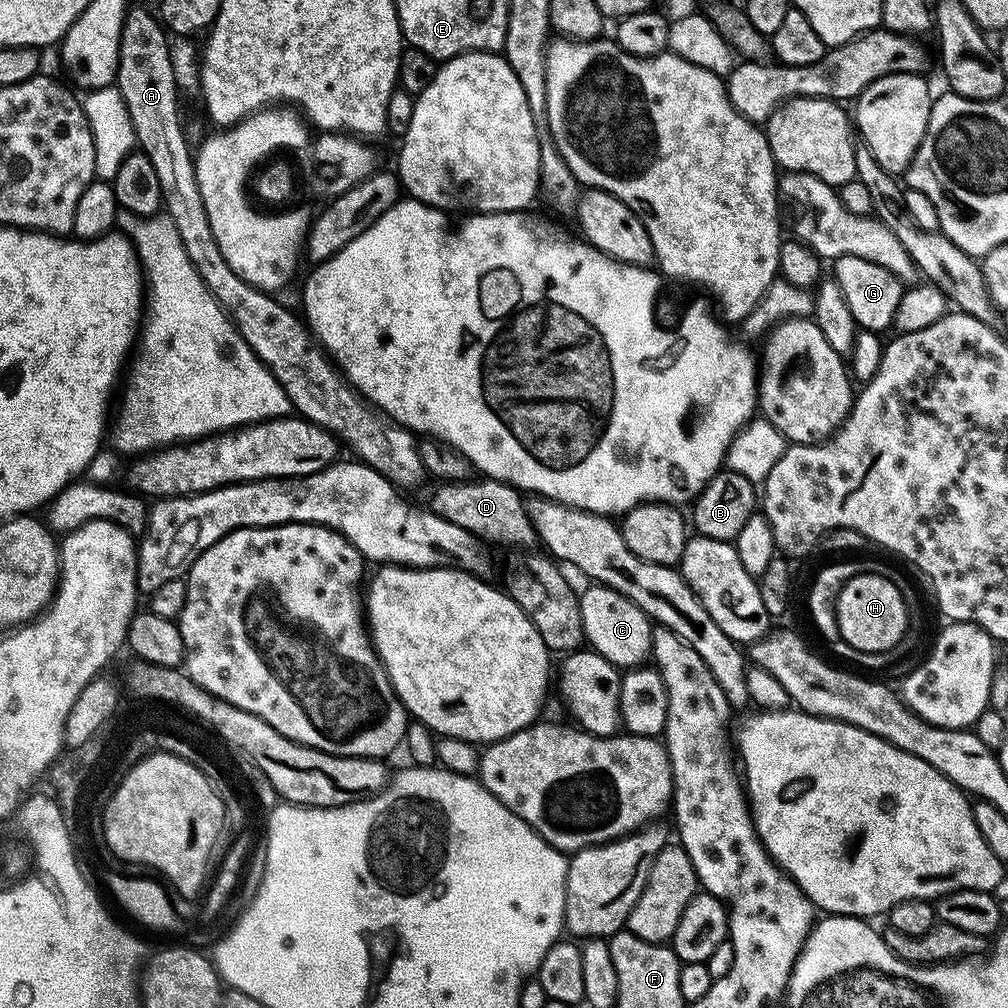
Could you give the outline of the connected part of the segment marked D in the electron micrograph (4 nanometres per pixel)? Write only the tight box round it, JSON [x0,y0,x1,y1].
[430,478,538,546]

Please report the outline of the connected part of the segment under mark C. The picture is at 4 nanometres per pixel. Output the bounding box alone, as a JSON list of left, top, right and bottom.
[579,587,653,670]

